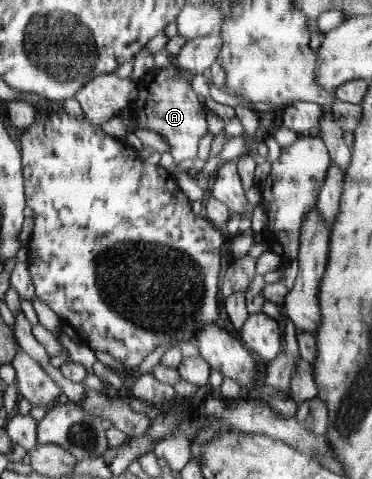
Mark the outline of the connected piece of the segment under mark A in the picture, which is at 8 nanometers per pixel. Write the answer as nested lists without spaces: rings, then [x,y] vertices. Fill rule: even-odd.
[[[169,61],[166,67],[154,67],[139,81],[139,86],[139,95],[127,106],[132,118],[132,128],[127,132],[151,130],[163,136],[176,165],[184,166],[197,160],[200,138],[207,133],[208,116],[192,88],[190,76]]]

